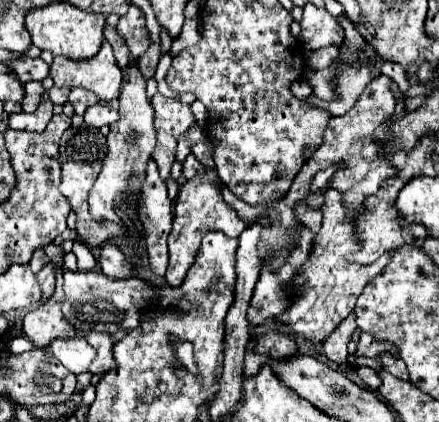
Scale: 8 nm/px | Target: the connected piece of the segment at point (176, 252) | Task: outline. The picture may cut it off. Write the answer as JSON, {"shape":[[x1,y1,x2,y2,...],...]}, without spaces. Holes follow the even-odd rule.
{"shape":[[208,169,208,171,204,171,202,177,186,181,178,193,178,199,174,205,174,223,172,223,172,231,168,235,170,265,166,271,166,285,170,285,170,287,182,285,190,265,194,263,194,257,200,251,200,243,202,243,202,237,206,231,224,231,228,237,238,237,246,229,246,223,236,215,236,211,222,201,220,189,212,183,214,179,216,179,216,171],[176,221,180,225,180,229,176,229]]}

